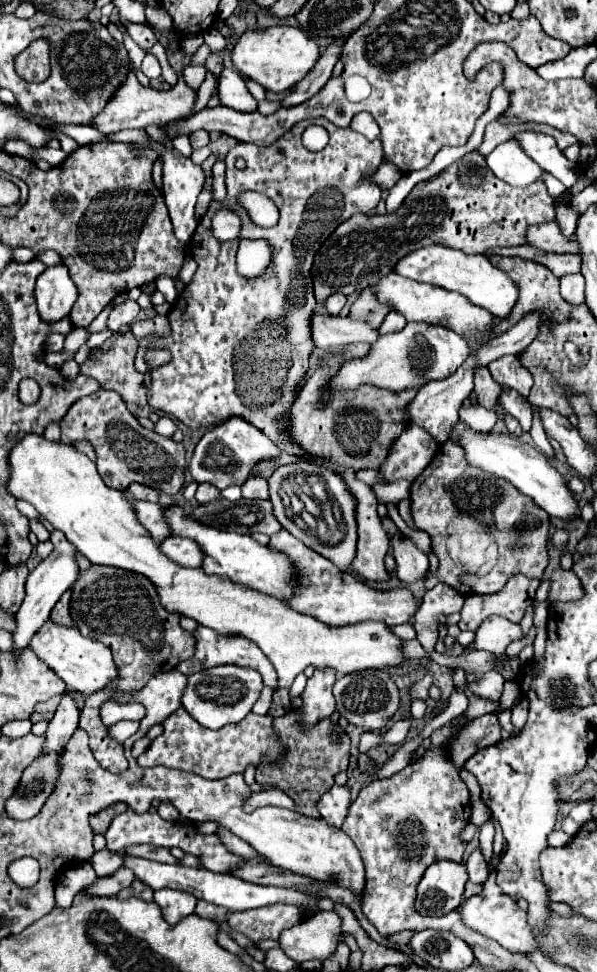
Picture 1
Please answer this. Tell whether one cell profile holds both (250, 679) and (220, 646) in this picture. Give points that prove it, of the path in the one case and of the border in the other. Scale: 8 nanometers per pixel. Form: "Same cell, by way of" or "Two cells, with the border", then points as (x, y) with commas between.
Two cells, with the border (188, 676), (199, 673), (199, 671), (218, 667), (219, 665), (236, 665), (239, 667), (250, 667), (258, 671), (261, 674), (264, 686)

